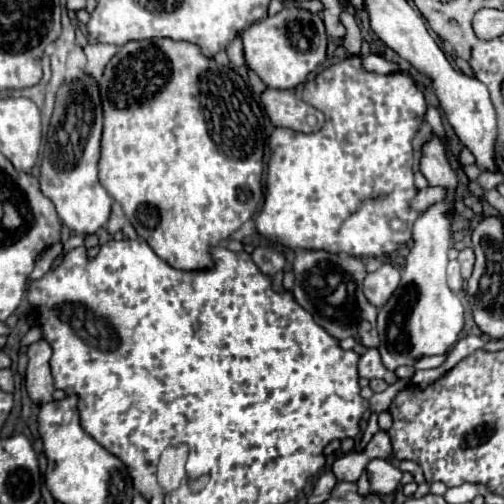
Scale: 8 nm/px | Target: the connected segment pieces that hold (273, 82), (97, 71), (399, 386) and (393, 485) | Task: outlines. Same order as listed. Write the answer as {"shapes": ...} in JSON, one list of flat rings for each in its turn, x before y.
{"shapes":[[[287,6,275,16,263,18,259,24,247,28,241,38,247,68,253,70,267,88,293,90,295,86,305,84,309,74,313,74,327,58,327,34,321,16,297,6]],[[91,42,87,46,83,46,83,52,87,56,87,64,83,68,85,74,89,74,93,80,99,80,103,74,103,68,107,64,107,60,111,60,111,56,117,52,119,48,115,44,101,44,101,42]],[[399,379,394,384,389,385,383,392,374,393,369,399,369,408,372,412,380,413,389,408,393,398,409,385,408,381]],[[371,460,367,464,367,474,369,474,369,484,371,484,371,492,375,494,391,494,399,488,401,484,401,476,403,472,393,466,387,460]]]}

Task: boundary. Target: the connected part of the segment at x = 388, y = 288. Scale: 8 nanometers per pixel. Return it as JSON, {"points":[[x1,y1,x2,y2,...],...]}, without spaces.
{"points":[[383,264,379,270,367,274,363,282,363,292,375,308,381,308,391,298,397,286,399,286,399,270,391,264]]}

